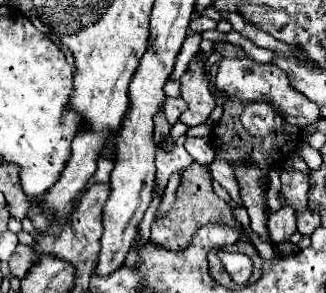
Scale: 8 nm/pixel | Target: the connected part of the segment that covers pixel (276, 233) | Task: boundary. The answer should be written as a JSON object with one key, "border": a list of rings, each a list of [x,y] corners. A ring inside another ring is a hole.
{"border":[[[283,206],[279,212],[271,214],[269,220],[267,220],[267,230],[269,230],[269,236],[275,244],[289,242],[289,238],[297,230],[295,210],[291,210],[291,206]]]}

